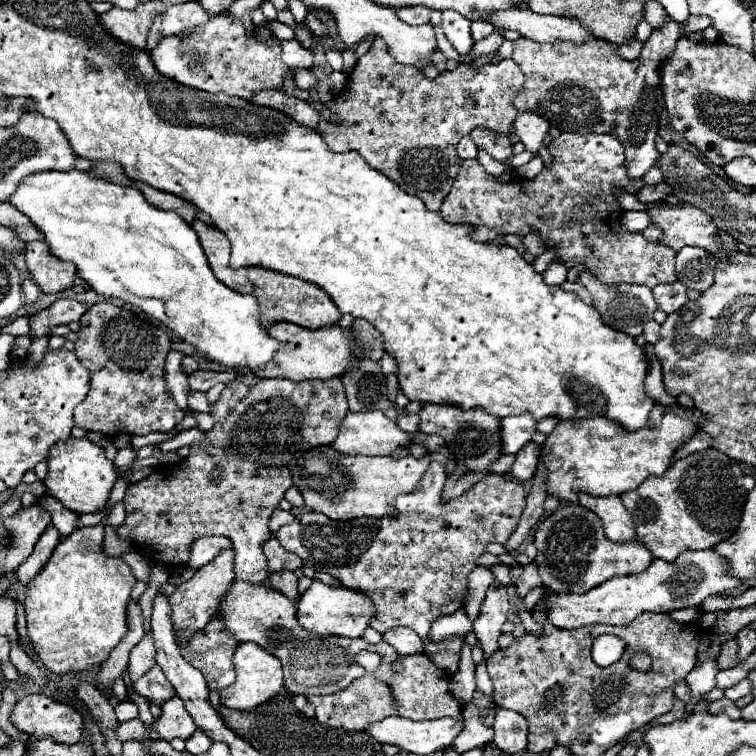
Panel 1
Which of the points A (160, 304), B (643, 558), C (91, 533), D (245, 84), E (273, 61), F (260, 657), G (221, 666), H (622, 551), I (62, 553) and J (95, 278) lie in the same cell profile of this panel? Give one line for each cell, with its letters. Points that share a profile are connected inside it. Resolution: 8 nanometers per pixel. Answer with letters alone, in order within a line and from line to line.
A J
B H
C I
D E
F
G

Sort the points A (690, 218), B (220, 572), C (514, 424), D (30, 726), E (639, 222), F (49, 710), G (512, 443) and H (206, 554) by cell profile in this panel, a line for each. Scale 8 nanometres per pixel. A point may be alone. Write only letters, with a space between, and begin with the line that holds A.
A
B
C G
D F
E
H

